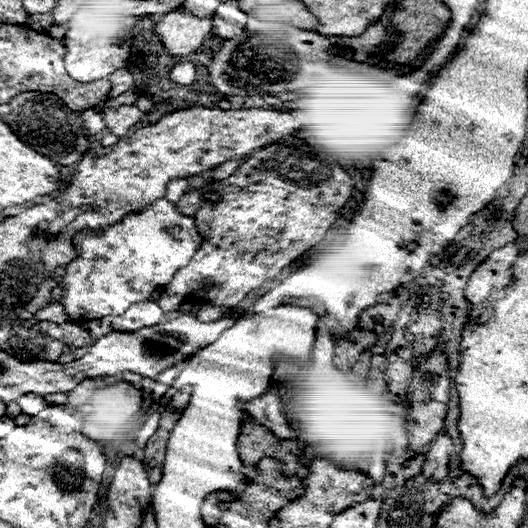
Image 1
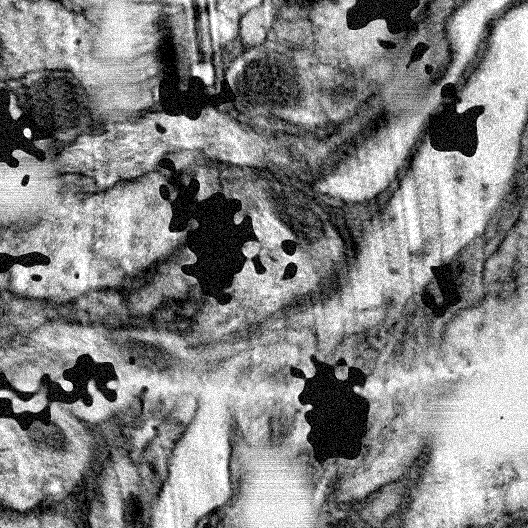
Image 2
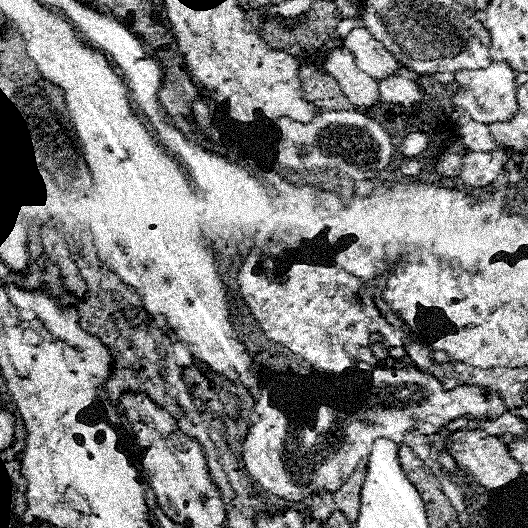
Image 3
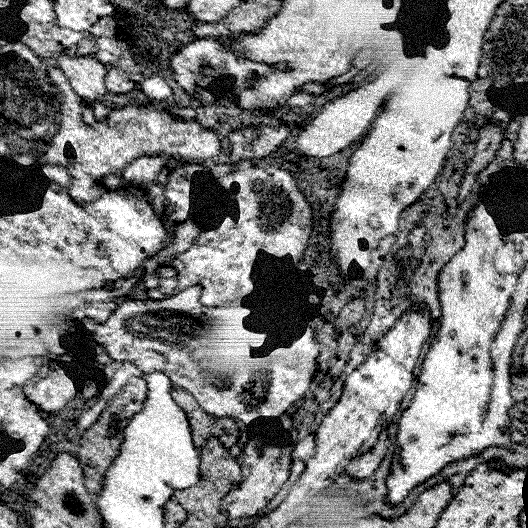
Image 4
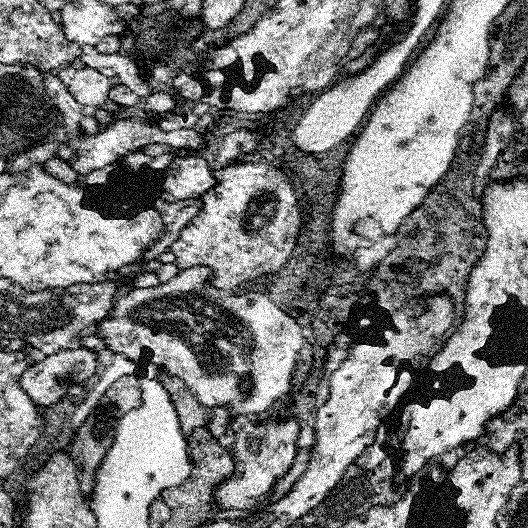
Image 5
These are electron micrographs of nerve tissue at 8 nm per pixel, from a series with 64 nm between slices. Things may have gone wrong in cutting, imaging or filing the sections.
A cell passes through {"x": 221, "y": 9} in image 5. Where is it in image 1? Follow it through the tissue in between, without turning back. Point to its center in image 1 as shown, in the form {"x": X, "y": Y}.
{"x": 229, "y": 21}

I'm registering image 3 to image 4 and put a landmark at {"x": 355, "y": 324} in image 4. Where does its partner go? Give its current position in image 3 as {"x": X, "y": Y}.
{"x": 204, "y": 394}

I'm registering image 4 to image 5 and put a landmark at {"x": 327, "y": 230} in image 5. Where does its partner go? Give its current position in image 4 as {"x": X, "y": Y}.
{"x": 340, "y": 227}

